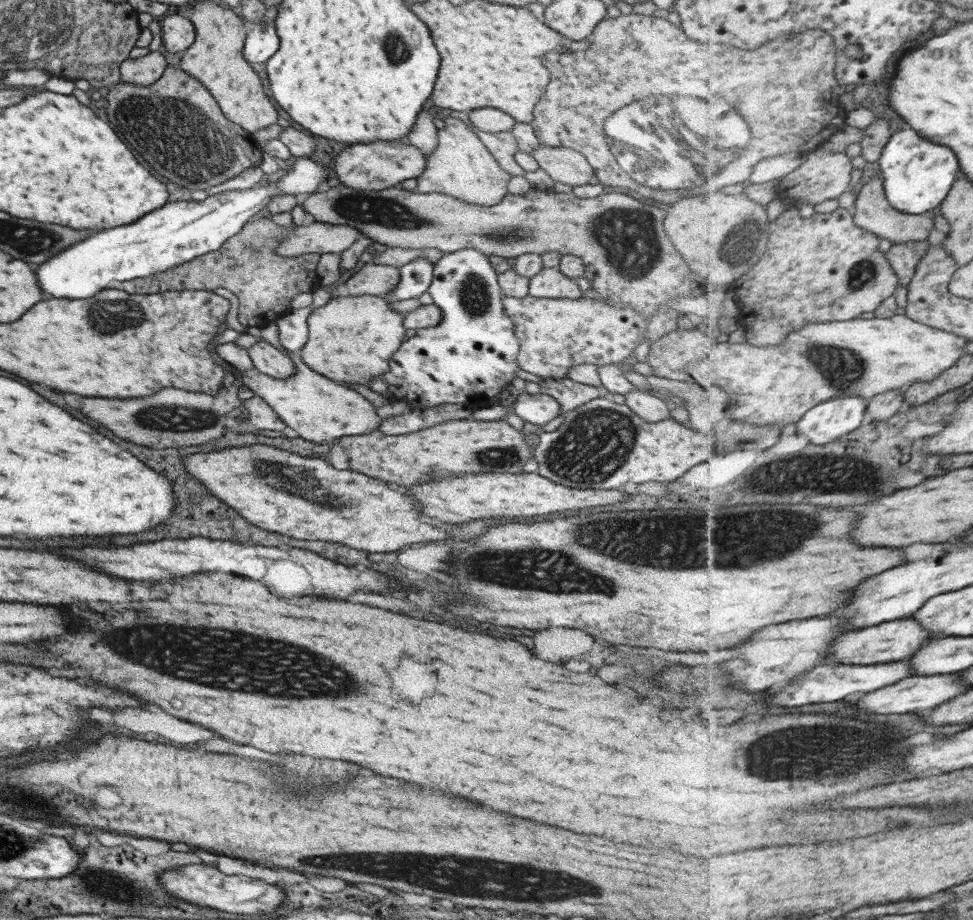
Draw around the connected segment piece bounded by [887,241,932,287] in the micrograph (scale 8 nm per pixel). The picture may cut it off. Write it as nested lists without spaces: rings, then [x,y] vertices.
[[[913,241],[894,244],[887,252],[898,277],[902,279],[902,286],[908,287],[914,280],[920,261],[928,254],[931,246],[929,241]]]

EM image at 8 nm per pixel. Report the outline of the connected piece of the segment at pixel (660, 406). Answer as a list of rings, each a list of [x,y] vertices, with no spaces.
[[[632,390],[625,394],[625,404],[645,421],[655,423],[671,418],[675,413],[656,393]]]

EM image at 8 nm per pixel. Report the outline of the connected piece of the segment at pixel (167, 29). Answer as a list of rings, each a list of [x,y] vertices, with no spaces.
[[[174,13],[161,18],[162,43],[169,53],[179,53],[192,46],[195,40],[193,22]]]

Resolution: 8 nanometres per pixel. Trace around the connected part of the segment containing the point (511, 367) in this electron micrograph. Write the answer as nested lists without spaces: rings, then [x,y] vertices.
[[[475,248],[444,253],[434,265],[433,279],[427,292],[442,311],[440,324],[416,330],[417,333],[404,341],[392,355],[388,372],[376,377],[367,386],[376,390],[376,394],[407,401],[413,408],[420,409],[442,403],[460,403],[474,407],[496,404],[502,390],[516,378],[515,372],[520,369],[517,363],[519,343],[513,331],[514,323],[504,312],[504,294],[489,256]]]

